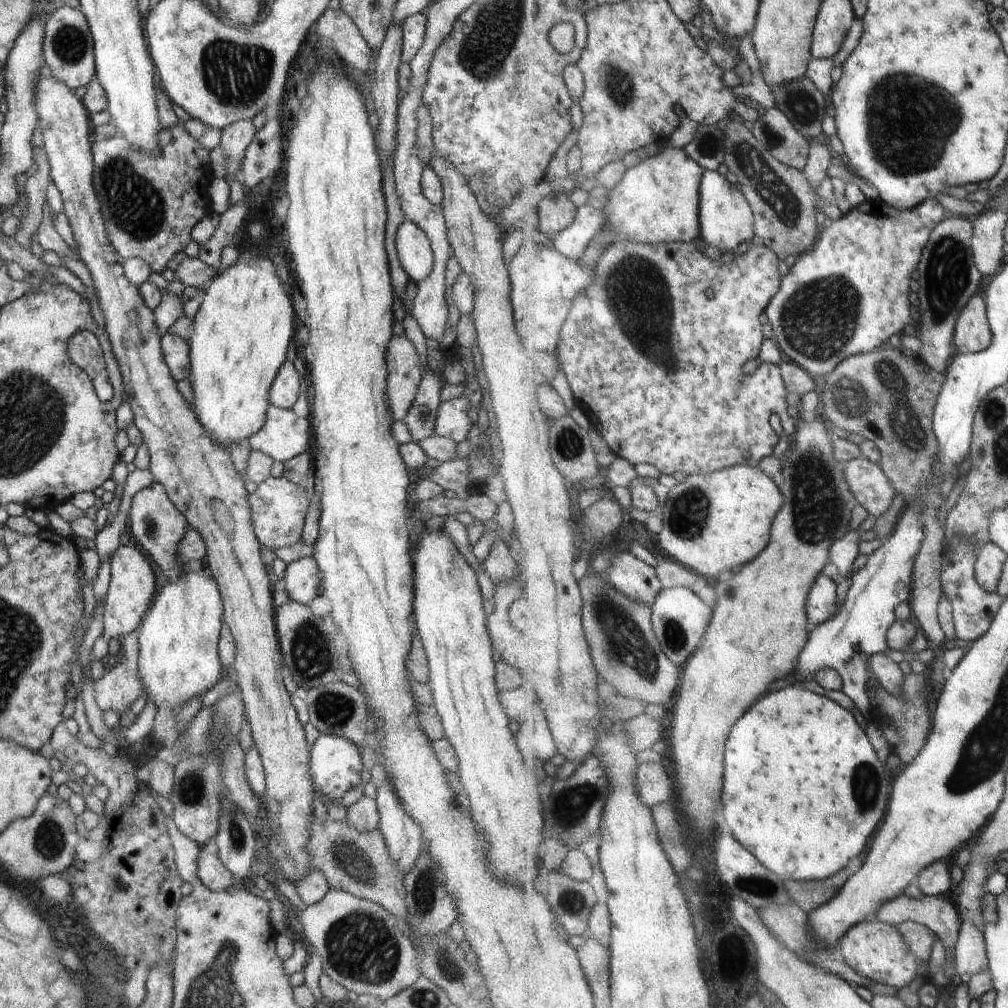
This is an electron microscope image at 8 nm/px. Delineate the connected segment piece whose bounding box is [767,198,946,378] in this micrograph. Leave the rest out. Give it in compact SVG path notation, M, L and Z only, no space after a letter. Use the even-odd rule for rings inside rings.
M883 199L865 200L862 204L854 207L850 214L846 214L840 220L836 220L831 226L823 227L819 241L815 247L804 254L801 254L798 262L793 266L790 273L783 278L781 293L773 299L770 304L767 315L773 327L774 338L777 340L781 350L798 365L806 368L814 376L823 376L828 378L841 365L842 362L858 354L868 354L882 346L887 346L892 336L899 335L908 325L914 325L917 321L916 309L910 302L912 294L912 278L917 276L921 266L922 256L925 254L926 246L929 246L933 237L934 230L937 230L942 222L946 221L946 208L938 204L938 200L930 199L921 206L914 209L900 209L887 204Z

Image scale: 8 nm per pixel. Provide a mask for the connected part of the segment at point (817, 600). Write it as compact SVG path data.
M822 574L813 590L809 600L809 620L818 626L825 625L837 617L838 610L841 610L838 584L830 576Z

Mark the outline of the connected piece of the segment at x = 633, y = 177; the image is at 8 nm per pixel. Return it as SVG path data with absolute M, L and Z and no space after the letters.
M662 145L658 154L630 168L618 188L609 194L606 214L616 231L614 243L620 240L660 242L693 242L702 237L702 180L705 167L690 156L686 147Z

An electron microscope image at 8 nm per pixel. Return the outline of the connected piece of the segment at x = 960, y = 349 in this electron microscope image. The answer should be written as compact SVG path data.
M978 293L960 316L955 340L957 353L980 353L993 344L994 330L989 322L989 303Z

